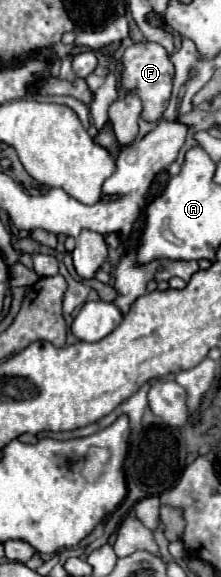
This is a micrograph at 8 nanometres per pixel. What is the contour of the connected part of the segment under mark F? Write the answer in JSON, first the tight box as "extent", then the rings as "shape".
{"extent":[123,42,173,122],"shape":[[[139,42],[125,50],[123,54],[123,88],[135,90],[143,102],[141,118],[147,122],[159,122],[165,112],[165,102],[171,98],[171,86],[173,86],[173,64],[167,56],[167,52],[153,42]]]}

